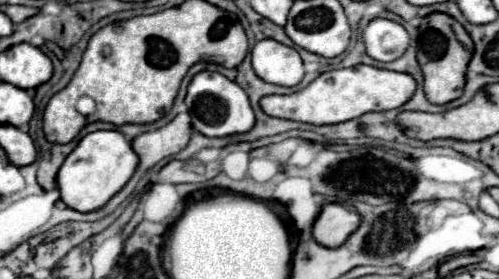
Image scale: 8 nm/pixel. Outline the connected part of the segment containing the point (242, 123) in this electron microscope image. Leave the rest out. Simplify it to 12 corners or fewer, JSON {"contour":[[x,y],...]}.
{"contour":[[215,71],[191,79],[185,103],[207,137],[245,133],[245,91]]}

